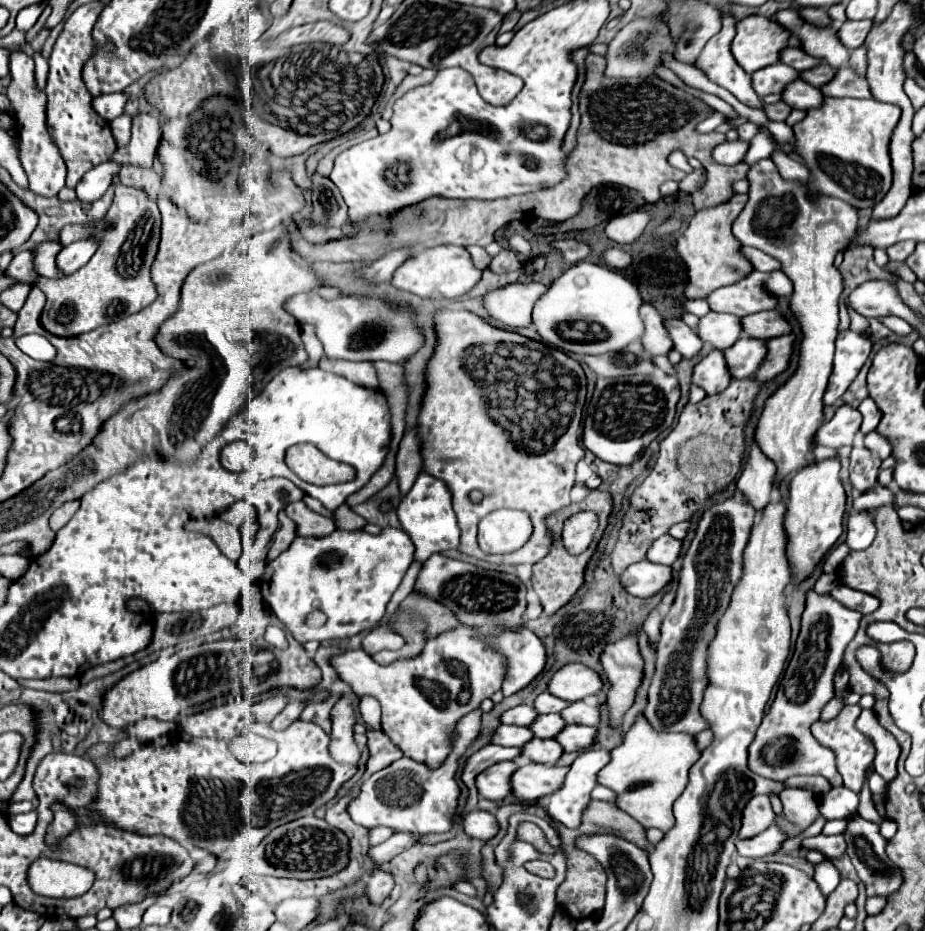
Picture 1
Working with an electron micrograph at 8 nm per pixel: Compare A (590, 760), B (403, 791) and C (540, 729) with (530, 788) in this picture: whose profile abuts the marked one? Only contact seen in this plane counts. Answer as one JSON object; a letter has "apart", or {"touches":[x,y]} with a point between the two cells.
{"A":{"touches":[561,786]},"B":"apart","C":"apart"}

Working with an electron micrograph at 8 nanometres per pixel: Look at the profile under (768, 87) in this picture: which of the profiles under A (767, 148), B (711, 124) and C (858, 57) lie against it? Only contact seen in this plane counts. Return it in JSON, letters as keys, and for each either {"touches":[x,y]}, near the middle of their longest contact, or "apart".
{"A":"apart","B":"apart","C":"apart"}

